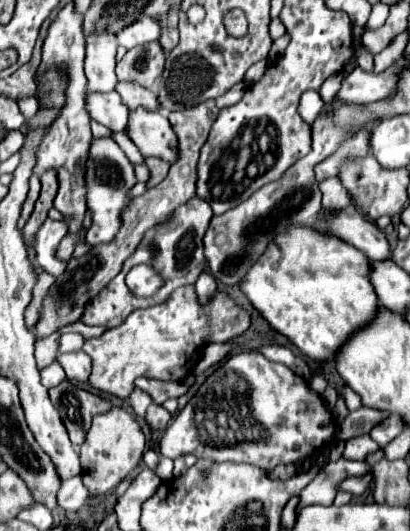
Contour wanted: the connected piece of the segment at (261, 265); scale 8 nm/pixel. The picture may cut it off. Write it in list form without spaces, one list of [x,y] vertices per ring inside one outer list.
[[[295,224],[293,228],[289,228],[289,232],[279,232],[273,238],[273,244],[269,244],[269,248],[249,268],[241,290],[273,330],[287,336],[303,356],[321,362],[333,358],[343,342],[377,314],[379,300],[367,278],[367,272],[369,260],[361,250],[353,248],[347,242],[341,242],[341,238],[337,236],[321,236],[321,232],[313,232],[313,228],[309,226]]]

